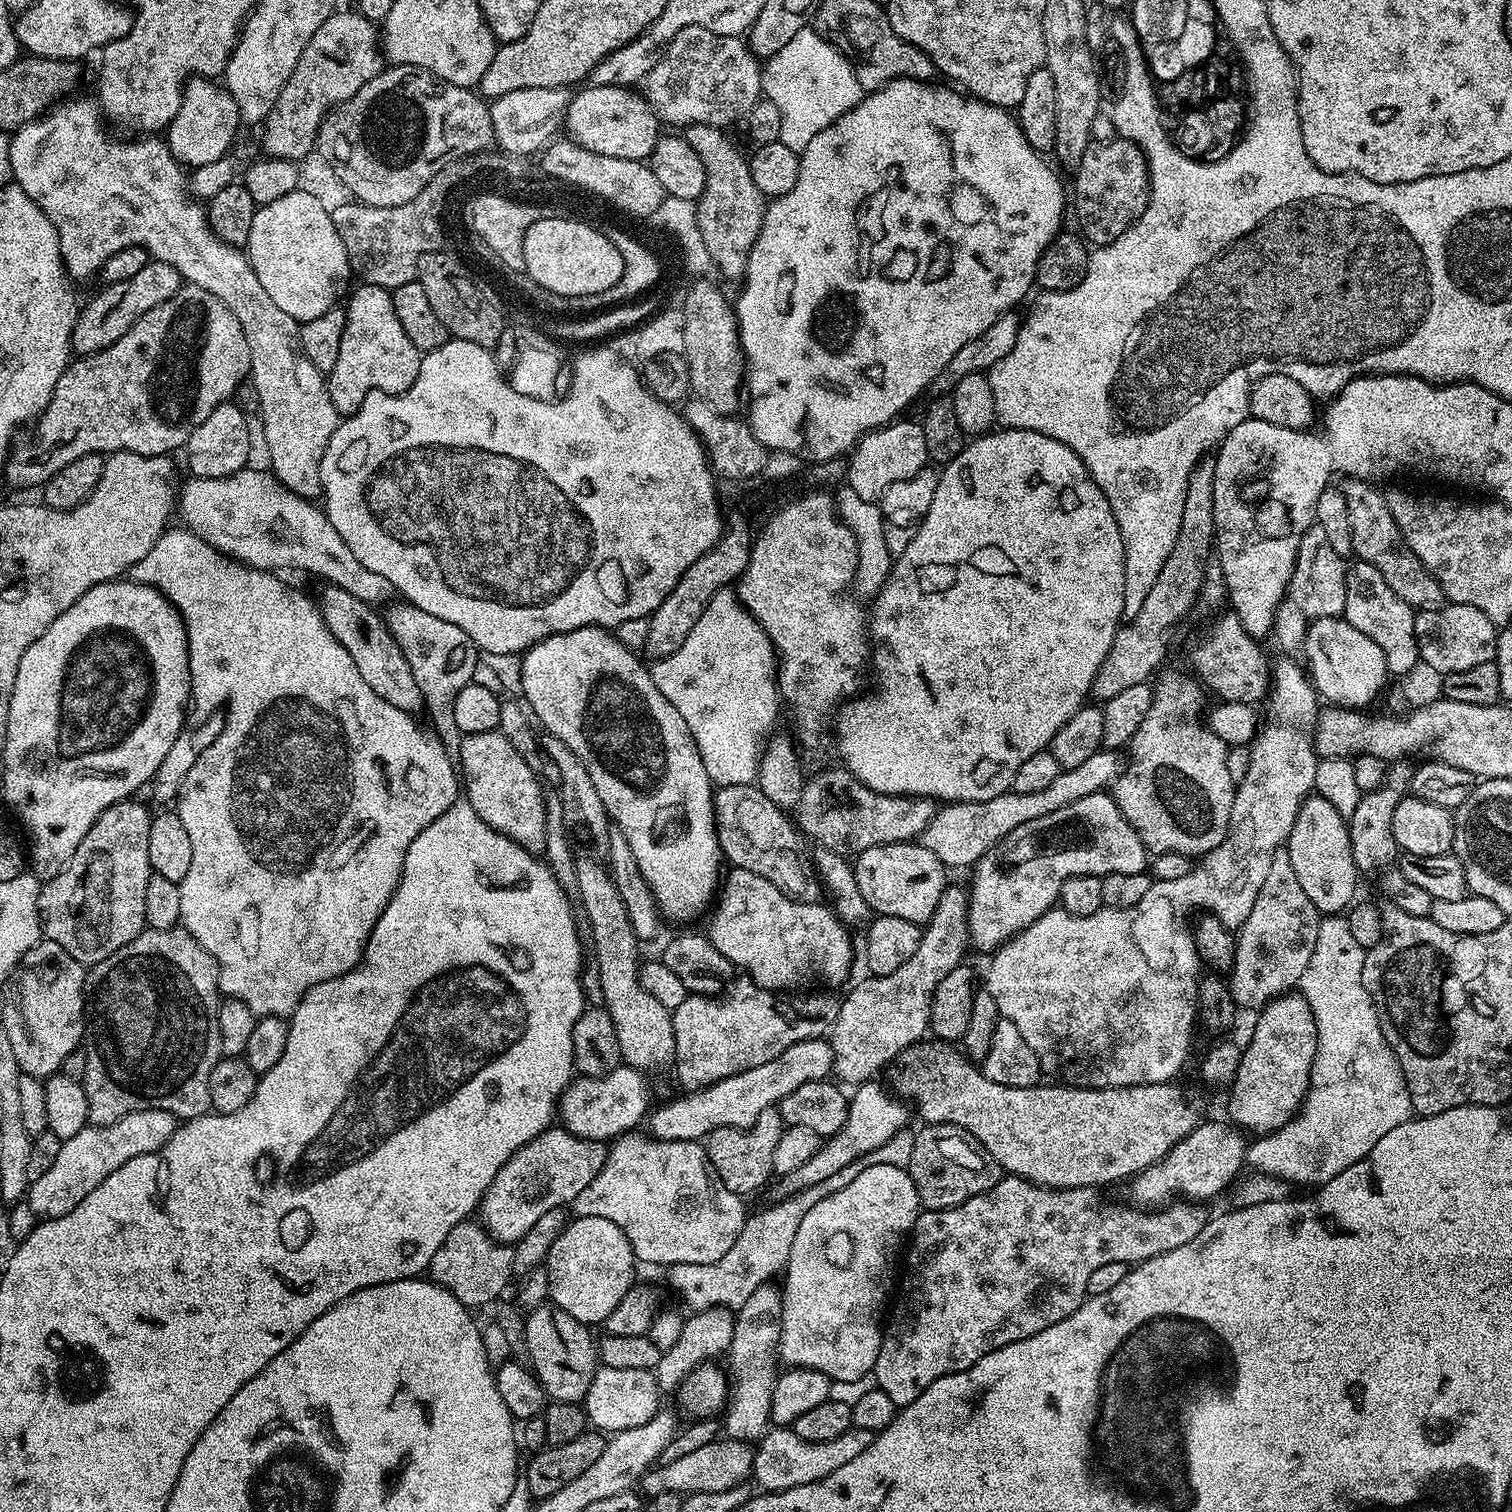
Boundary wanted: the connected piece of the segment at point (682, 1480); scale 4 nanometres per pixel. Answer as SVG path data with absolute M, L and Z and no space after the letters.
M727 1438L718 1440L698 1446L698 1450L693 1450L691 1454L685 1454L674 1462L657 1463L649 1468L648 1473L640 1480L639 1491L645 1497L651 1498L667 1492L691 1494L741 1487L745 1483L744 1479L749 1479L752 1476L753 1445L743 1440L729 1440Z

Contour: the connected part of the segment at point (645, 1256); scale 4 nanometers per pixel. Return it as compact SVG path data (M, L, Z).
M639 1132L624 1133L611 1143L607 1161L594 1182L572 1201L575 1217L607 1218L623 1230L632 1244L637 1261L648 1264L716 1262L732 1246L748 1217L745 1199L726 1188L709 1160L707 1149L692 1140L657 1140Z

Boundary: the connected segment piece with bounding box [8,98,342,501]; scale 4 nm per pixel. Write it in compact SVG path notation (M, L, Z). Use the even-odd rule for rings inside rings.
M76 98L65 99L39 120L16 129L11 133L12 145L8 148L11 179L44 211L46 218L50 218L58 234L65 272L73 281L88 280L103 269L115 252L144 248L151 259L174 266L187 283L221 300L230 314L238 318L242 334L246 334L246 346L250 346L250 384L256 388L260 399L258 420L264 423L264 440L272 459L270 471L293 494L315 501L322 492L320 463L342 417L328 393L325 373L316 369L317 361L300 347L300 324L266 294L247 255L212 233L205 205L190 195L185 165L174 158L167 139L148 134L136 138L140 140L115 140L104 129L105 121L95 99L72 99Z

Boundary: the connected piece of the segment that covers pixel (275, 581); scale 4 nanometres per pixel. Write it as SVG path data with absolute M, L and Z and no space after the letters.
M179 526L169 527L158 538L158 542L154 542L154 546L150 546L150 554L146 554L146 558L142 558L130 570L131 579L138 584L149 584L151 588L157 588L163 596L168 597L168 600L180 613L180 619L184 622L184 633L188 639L188 668L192 672L192 695L190 697L193 705L197 704L200 708L205 708L205 713L215 713L217 710L223 709L223 704L228 704L228 712L224 716L224 728L221 733L214 739L212 745L205 748L190 772L186 774L186 778L180 788L178 797L178 813L184 826L186 826L187 837L191 841L191 861L190 870L179 883L180 897L182 898L182 910L180 911L180 924L199 942L209 954L216 959L220 965L220 991L225 997L241 1000L246 1002L246 1006L250 1006L252 1013L256 1017L262 1016L282 1016L285 1018L291 1017L293 1010L300 1005L300 999L314 986L318 986L327 980L333 980L335 976L346 974L352 968L355 968L361 960L364 959L364 947L368 945L370 934L374 930L374 926L378 922L378 918L382 914L384 907L390 902L390 898L396 893L396 887L400 881L402 874L402 866L406 858L406 850L410 850L410 842L414 842L414 838L418 838L418 834L426 826L430 826L430 822L434 822L434 818L438 818L442 814L446 814L446 810L450 810L450 806L456 803L462 792L462 784L458 779L458 768L455 763L452 763L450 758L446 756L446 750L443 749L442 742L435 734L427 734L416 725L417 717L411 712L403 712L398 710L398 706L390 706L390 702L386 702L378 694L374 694L374 690L370 690L370 686L366 686L366 682L362 682L362 674L358 674L358 666L354 666L354 658L350 658L350 654L346 654L346 650L334 638L334 634L330 634L330 630L324 624L324 620L320 617L320 610L315 599L312 600L308 596L303 596L296 588L291 588L288 584L283 584L279 579L279 575L264 572L260 568L249 568L219 552L215 548L211 548L207 542L196 535L194 532L189 532L187 527Z

